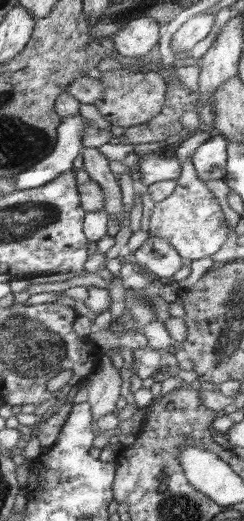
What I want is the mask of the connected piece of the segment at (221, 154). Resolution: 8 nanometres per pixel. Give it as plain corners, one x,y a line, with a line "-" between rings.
223,134
211,136
211,139
201,144
192,155
195,172
199,178
224,179
227,163
227,144

